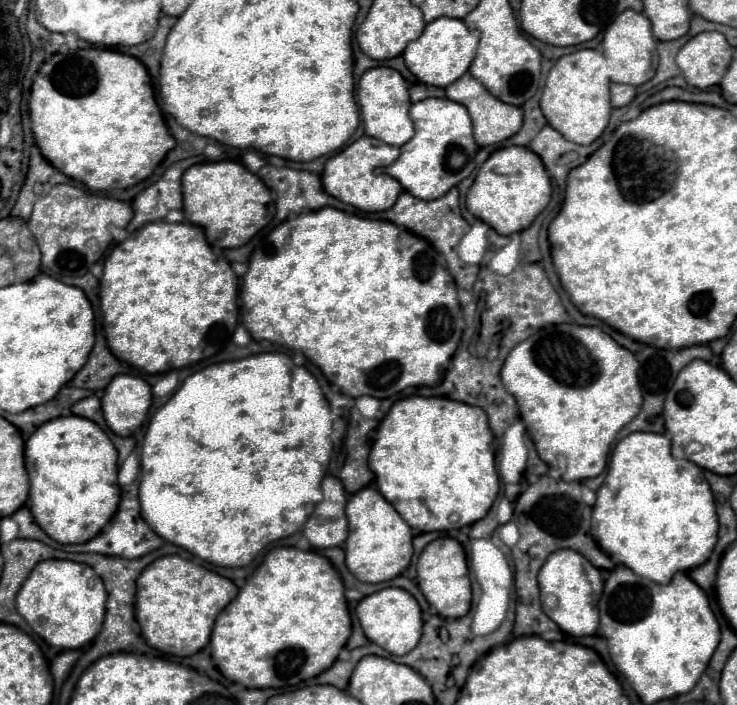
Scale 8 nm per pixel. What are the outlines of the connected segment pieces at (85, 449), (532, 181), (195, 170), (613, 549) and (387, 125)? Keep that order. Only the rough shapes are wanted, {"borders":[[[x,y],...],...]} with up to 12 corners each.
{"borders":[[[82,416],[26,440],[30,508],[60,544],[120,502],[116,448]],[[524,146],[496,150],[466,194],[498,234],[548,206],[550,176]],[[238,162],[182,176],[184,214],[216,248],[244,246],[276,214]],[[666,434],[622,438],[592,528],[656,584],[718,542],[710,484]],[[370,68],[356,100],[364,132],[400,148],[414,136],[400,72]]]}

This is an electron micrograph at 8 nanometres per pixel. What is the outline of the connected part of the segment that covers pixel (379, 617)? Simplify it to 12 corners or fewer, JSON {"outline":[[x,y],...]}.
{"outline":[[402,588],[362,598],[366,638],[394,656],[420,642],[422,612]]}

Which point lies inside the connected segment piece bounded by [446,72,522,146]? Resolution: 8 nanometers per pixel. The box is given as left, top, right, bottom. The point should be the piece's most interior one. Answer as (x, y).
(494, 121)

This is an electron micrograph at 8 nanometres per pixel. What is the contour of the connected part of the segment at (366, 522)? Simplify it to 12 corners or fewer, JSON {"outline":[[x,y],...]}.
{"outline":[[368,486],[346,504],[345,564],[360,582],[400,576],[412,528]]}

